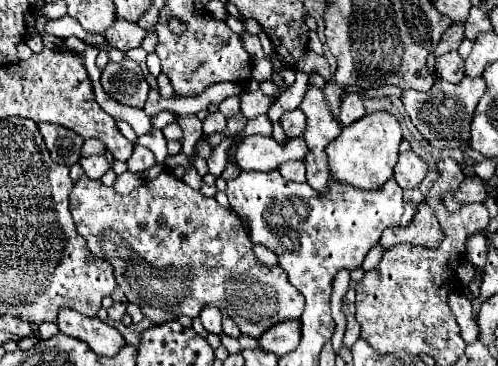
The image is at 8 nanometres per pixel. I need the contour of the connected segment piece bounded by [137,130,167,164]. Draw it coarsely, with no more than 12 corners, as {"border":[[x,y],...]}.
{"border":[[161,130],[139,136],[137,144],[149,148],[163,164],[167,140]]}

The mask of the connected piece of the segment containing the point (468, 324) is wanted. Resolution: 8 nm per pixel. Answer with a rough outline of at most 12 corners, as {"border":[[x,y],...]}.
{"border":[[463,292],[449,294],[449,308],[465,342],[475,340],[471,302]]}

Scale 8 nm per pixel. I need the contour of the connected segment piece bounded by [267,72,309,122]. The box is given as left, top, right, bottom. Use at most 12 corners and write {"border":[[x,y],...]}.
{"border":[[297,72],[295,84],[279,96],[267,116],[277,122],[283,112],[299,108],[309,76]]}

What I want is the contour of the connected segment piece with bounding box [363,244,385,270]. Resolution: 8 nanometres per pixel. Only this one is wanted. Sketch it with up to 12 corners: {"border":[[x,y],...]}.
{"border":[[373,246],[363,260],[363,270],[375,268],[385,248]]}

